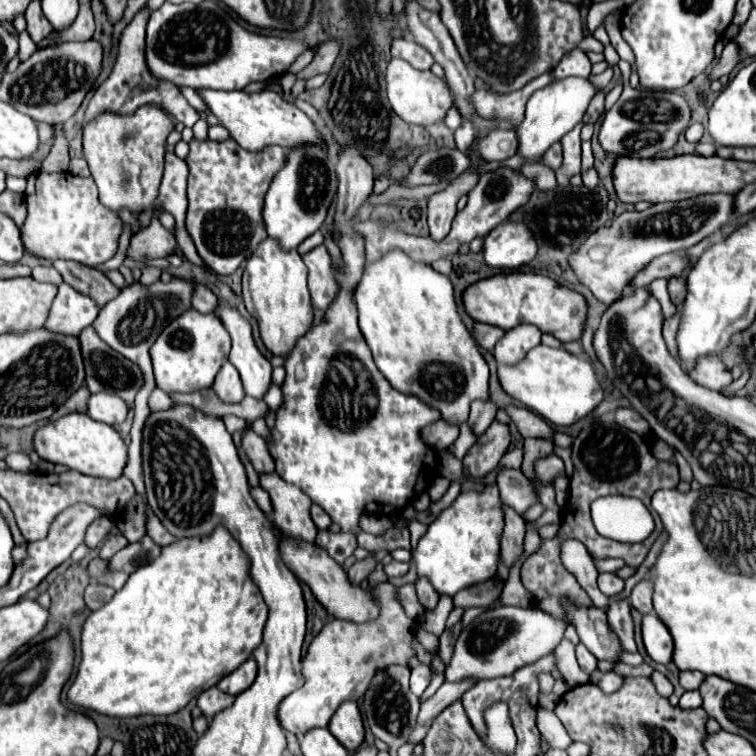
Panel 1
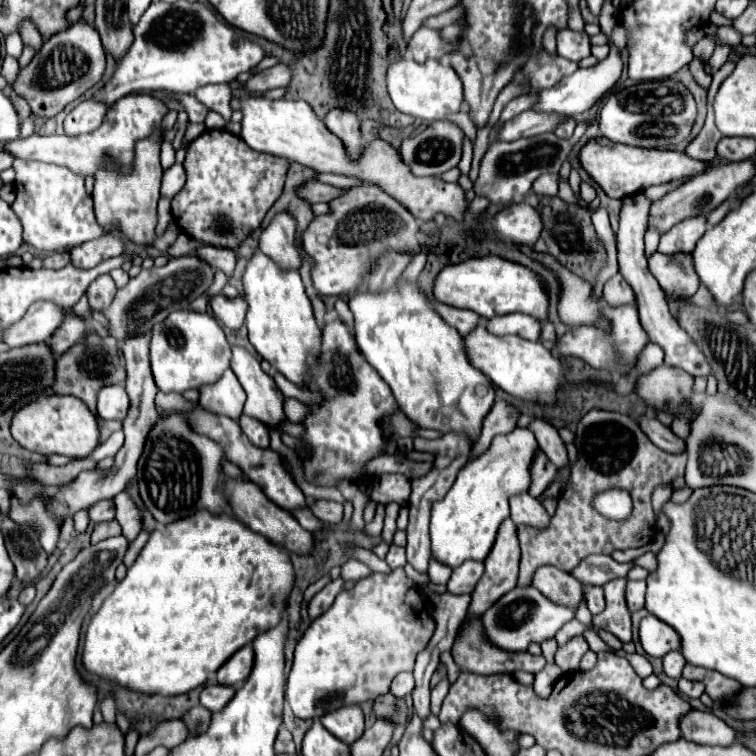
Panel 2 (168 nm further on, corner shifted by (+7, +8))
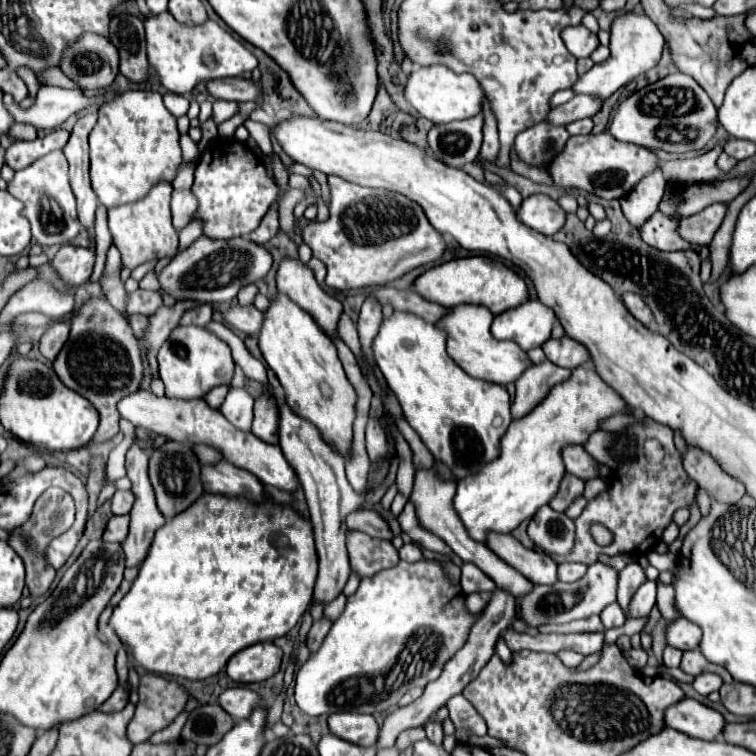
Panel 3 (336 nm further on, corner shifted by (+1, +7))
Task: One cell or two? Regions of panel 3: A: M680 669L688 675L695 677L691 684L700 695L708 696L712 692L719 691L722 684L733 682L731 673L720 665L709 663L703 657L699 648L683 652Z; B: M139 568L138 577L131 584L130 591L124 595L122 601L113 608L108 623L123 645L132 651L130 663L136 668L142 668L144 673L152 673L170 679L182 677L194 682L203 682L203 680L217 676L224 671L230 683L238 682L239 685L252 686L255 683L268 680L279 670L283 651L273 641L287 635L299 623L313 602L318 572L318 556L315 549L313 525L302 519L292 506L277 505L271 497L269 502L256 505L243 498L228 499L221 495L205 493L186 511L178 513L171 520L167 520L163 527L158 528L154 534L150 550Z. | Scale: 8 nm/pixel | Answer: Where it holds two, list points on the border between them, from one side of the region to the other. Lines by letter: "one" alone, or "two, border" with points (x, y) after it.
A: two, border (695, 677), (702, 672), (713, 672), (723, 683)
B: two, border (272, 642), (255, 642), (246, 648), (238, 650), (227, 661), (223, 668), (224, 670)

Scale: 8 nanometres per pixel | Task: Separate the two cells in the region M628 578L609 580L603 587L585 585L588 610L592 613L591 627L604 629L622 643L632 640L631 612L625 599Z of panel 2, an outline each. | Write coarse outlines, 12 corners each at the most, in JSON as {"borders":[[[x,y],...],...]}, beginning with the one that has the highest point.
{"borders":[[[628,578],[603,584],[606,609],[591,627],[622,643],[632,640],[631,612],[625,599]],[[585,585],[588,610],[592,615],[606,609],[603,587]]]}

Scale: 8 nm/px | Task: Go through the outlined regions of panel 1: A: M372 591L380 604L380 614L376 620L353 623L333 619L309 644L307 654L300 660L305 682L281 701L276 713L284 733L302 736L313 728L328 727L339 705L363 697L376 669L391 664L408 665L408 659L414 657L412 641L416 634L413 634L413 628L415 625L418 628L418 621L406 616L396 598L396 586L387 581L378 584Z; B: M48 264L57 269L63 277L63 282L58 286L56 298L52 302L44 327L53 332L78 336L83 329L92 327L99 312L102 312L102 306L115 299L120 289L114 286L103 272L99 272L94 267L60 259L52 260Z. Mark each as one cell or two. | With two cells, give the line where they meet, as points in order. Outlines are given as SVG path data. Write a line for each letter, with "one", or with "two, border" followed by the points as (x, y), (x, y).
A: one
B: two, border (63, 281), (89, 295), (101, 307)

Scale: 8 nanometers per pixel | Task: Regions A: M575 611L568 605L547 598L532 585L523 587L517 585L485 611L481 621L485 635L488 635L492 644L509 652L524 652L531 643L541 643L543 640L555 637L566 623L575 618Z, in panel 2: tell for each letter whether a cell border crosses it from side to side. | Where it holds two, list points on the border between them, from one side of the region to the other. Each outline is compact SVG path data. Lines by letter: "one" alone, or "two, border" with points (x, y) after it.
A: one

